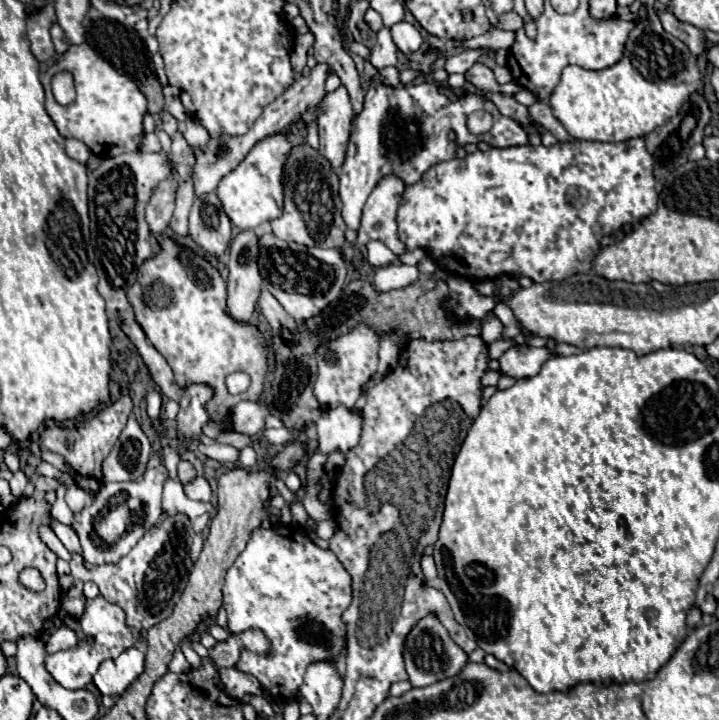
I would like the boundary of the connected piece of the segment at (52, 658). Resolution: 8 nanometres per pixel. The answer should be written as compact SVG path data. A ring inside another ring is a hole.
M98 595L96 599L86 599L84 603L86 609L78 619L78 645L46 657L46 669L64 689L84 689L106 659L118 659L140 637L140 629L132 629L126 625L124 609L106 601L102 595Z

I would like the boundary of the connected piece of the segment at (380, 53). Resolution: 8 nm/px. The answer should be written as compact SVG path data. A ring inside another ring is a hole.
M382 27L378 31L378 41L370 53L370 63L376 67L376 69L382 69L382 67L388 67L388 65L396 65L396 45L390 37L390 29L388 27Z

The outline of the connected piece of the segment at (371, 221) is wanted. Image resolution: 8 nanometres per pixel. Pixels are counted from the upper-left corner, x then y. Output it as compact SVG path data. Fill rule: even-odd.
M386 175L374 189L374 195L368 197L366 207L364 207L364 245L372 239L382 241L388 249L392 249L396 255L406 253L405 245L396 237L396 209L400 195L404 191L404 181L398 175Z

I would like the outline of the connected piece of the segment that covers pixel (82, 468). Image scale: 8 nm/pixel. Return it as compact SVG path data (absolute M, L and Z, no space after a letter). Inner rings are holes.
M120 389L120 395L114 403L108 403L104 409L98 409L94 415L90 415L86 421L78 425L54 425L44 427L38 437L38 447L42 451L58 453L66 459L66 465L70 467L70 475L76 481L76 485L92 495L96 495L102 487L102 461L108 457L110 449L118 441L122 429L126 427L126 419L132 413L132 397L128 389ZM66 441L74 441L74 449L66 447Z

